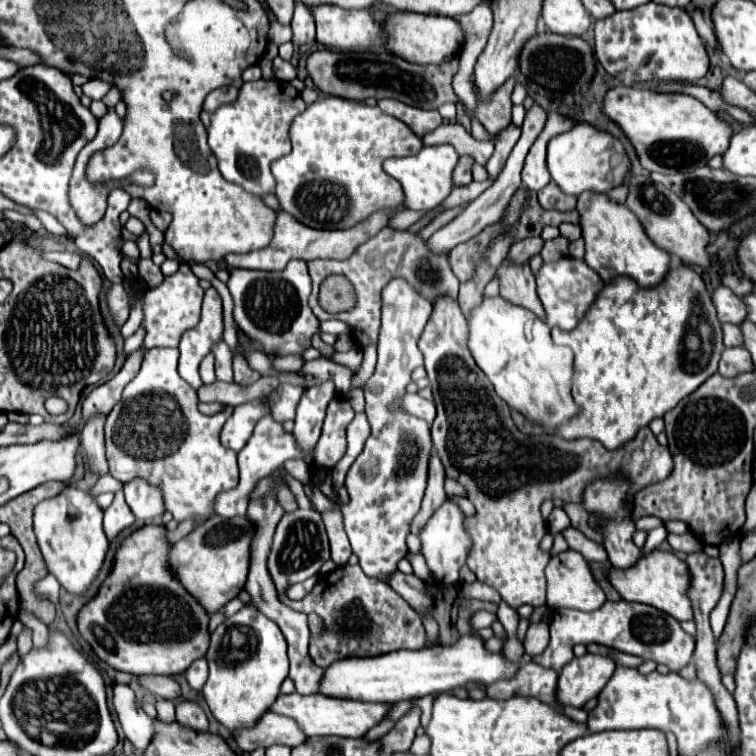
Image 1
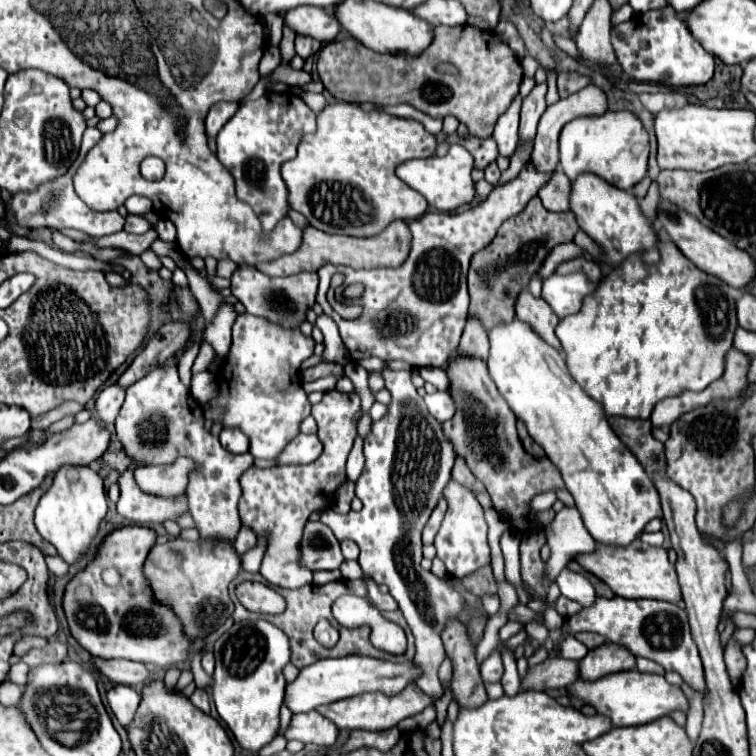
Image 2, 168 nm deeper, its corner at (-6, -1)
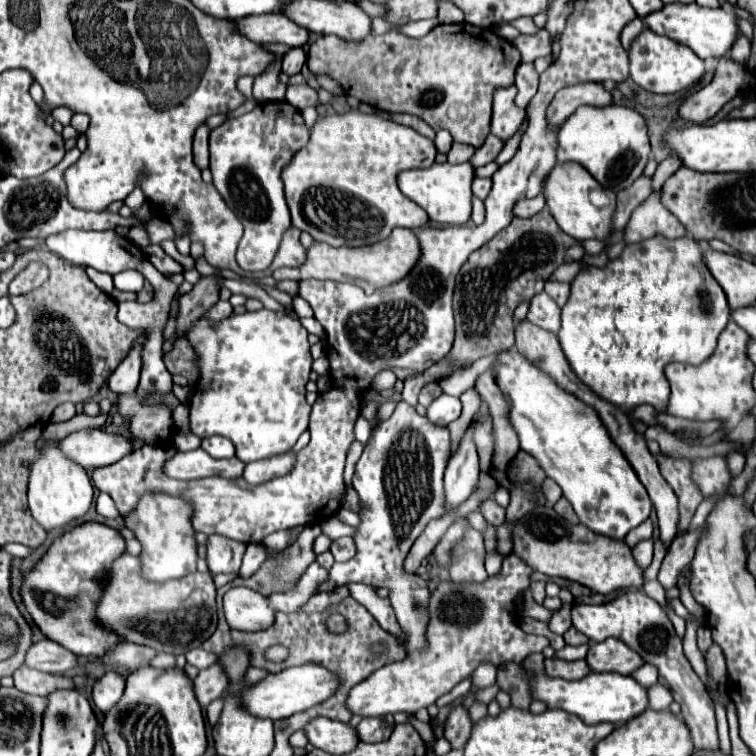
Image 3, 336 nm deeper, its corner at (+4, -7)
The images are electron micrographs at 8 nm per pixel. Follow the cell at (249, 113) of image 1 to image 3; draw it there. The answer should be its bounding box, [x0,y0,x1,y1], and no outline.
[210,102,308,272]

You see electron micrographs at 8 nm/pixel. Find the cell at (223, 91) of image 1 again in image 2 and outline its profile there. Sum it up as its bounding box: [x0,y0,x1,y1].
[206,102,240,136]

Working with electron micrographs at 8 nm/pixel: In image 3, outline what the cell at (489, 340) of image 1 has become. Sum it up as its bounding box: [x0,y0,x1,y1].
[494,350,652,540]

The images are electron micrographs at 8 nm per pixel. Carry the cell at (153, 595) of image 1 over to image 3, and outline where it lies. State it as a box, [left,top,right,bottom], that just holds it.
[20,522,124,656]

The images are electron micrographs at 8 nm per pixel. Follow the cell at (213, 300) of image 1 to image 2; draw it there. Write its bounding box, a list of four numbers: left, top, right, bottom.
[190,372,218,404]

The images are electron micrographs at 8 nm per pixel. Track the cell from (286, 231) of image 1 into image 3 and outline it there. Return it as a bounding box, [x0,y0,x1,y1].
[274,228,420,288]

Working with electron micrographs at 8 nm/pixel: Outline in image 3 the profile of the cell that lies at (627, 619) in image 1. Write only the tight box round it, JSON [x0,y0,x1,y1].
[572,590,718,750]

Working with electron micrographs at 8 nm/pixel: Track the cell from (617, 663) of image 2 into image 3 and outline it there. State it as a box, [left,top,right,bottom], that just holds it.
[586,638,644,674]

